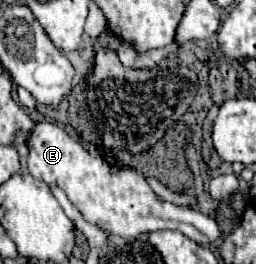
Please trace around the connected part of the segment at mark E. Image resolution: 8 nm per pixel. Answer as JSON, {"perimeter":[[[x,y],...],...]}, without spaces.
{"perimeter":[[[45,120],[35,124],[29,134],[27,148],[27,172],[47,184],[57,184],[67,194],[71,204],[81,212],[85,222],[97,224],[109,234],[135,240],[141,234],[151,234],[157,230],[179,230],[201,246],[221,240],[221,230],[211,216],[161,200],[137,168],[125,166],[123,172],[113,174],[103,158],[89,152],[81,140],[71,138],[55,122]]]}

